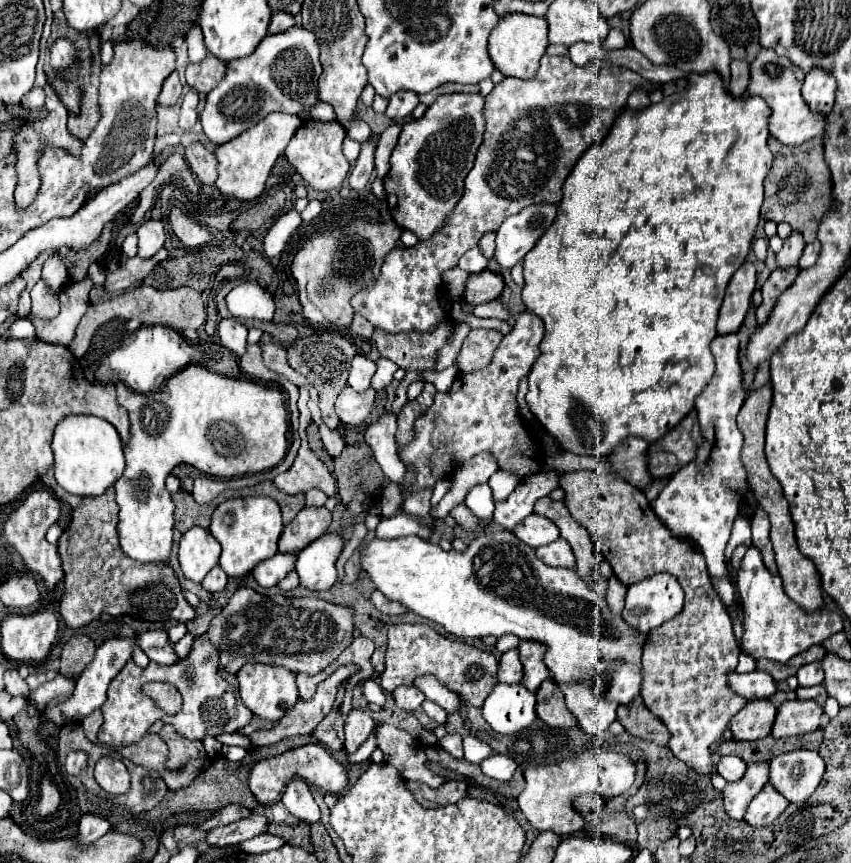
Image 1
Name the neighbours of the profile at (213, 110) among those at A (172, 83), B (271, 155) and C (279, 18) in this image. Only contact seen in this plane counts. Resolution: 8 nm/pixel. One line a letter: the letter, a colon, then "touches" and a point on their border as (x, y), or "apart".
A: apart
B: touches (258, 122)
C: touches (282, 30)

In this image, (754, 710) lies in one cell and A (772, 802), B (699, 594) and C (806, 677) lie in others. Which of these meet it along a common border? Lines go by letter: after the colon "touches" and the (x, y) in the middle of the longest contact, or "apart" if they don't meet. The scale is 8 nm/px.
A: apart
B: touches (735, 715)
C: apart

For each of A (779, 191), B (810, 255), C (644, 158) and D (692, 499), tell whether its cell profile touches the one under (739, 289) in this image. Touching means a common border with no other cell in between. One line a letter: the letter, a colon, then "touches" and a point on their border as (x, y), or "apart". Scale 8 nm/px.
A: apart
B: apart
C: touches (724, 296)
D: touches (727, 334)

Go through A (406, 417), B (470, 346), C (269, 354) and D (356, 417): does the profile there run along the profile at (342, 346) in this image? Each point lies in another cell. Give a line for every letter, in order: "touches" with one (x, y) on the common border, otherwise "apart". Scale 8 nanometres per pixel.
A: apart
B: apart
C: touches (295, 369)
D: touches (334, 406)

